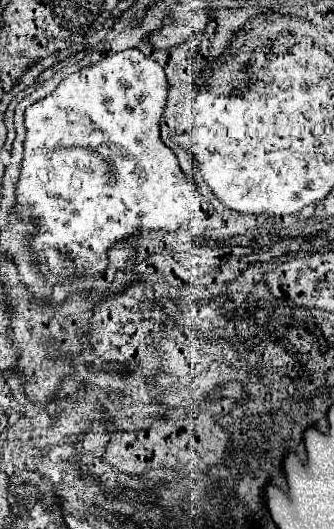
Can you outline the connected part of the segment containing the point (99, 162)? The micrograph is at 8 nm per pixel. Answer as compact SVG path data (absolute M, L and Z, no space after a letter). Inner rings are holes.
M133 48L69 75L47 98L27 108L27 138L17 186L17 212L39 220L33 248L40 268L52 273L47 274L47 282L53 284L61 277L76 273L97 276L107 268L107 253L115 242L131 236L139 228L179 232L187 218L193 218L197 210L197 184L181 172L177 156L159 138L167 90L169 82L163 68ZM75 148L87 148L97 156L83 154Z

